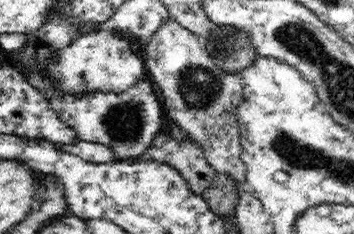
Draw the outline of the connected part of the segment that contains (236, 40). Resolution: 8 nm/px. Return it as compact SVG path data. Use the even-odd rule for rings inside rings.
M230 25L213 26L205 48L215 65L228 74L240 73L258 56L247 35Z

